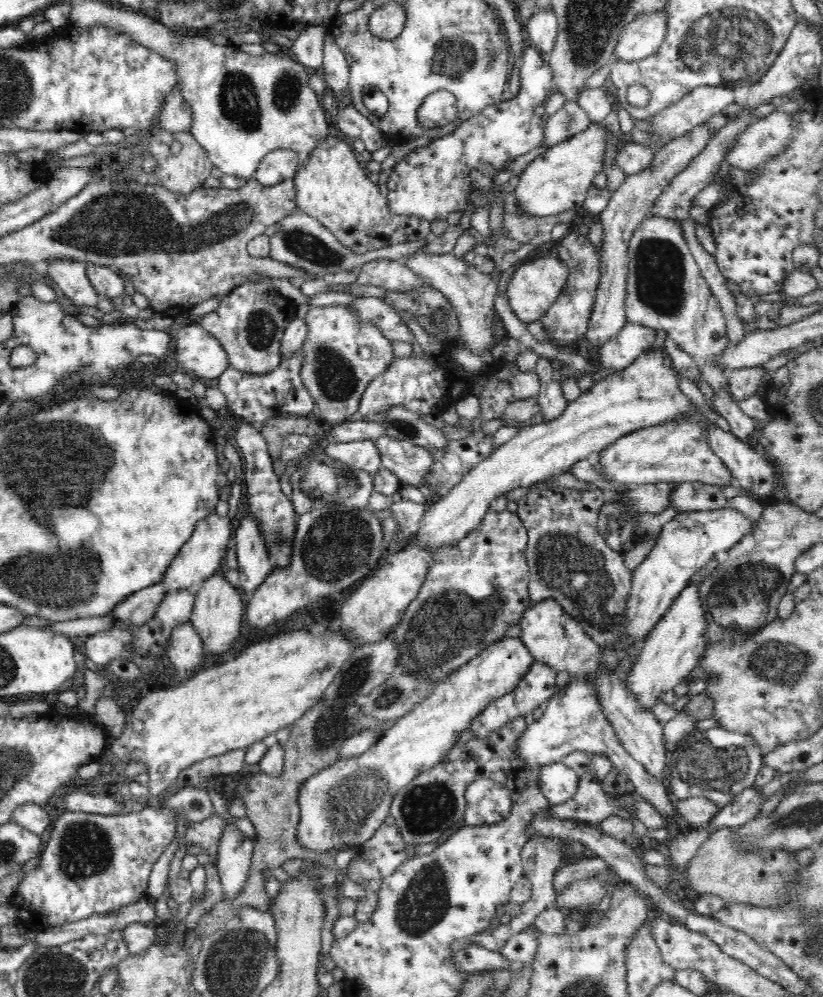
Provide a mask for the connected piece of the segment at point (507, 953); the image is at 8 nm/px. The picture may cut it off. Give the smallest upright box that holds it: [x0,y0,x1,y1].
[500,924,538,965]

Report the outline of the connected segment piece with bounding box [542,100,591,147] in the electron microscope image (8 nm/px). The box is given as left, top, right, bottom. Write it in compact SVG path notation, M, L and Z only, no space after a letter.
M566 101L564 106L546 121L542 146L551 147L562 144L575 134L584 132L590 123L588 113L577 102Z

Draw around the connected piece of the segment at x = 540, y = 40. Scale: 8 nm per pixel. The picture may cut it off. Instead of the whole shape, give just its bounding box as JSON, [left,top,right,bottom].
[526,10,559,58]

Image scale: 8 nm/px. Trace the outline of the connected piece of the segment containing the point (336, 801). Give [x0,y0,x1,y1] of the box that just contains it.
[296,636,534,856]

